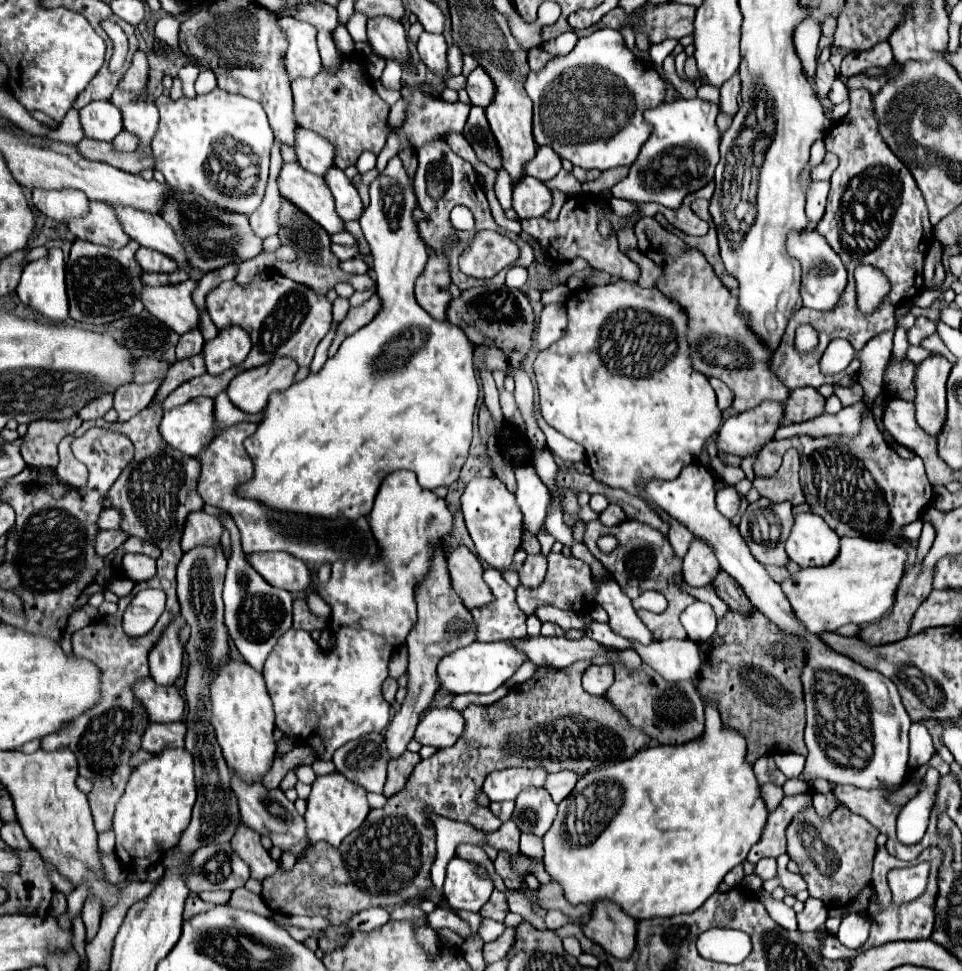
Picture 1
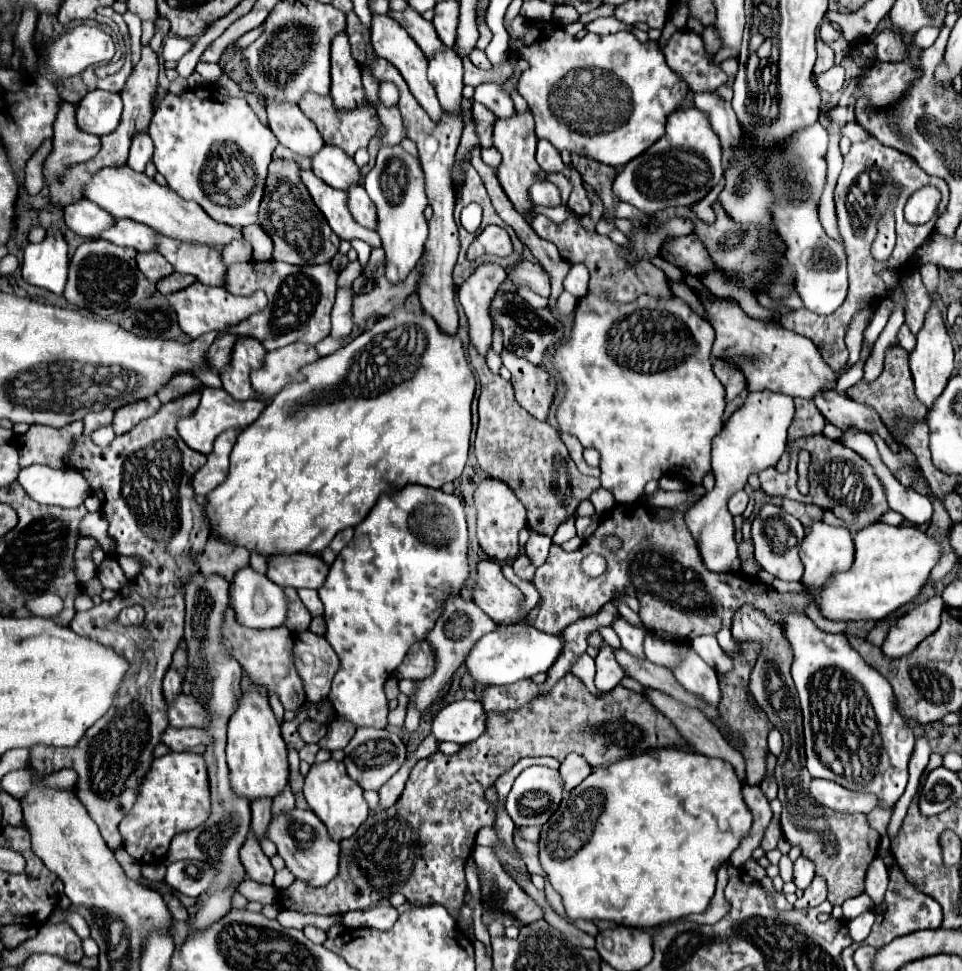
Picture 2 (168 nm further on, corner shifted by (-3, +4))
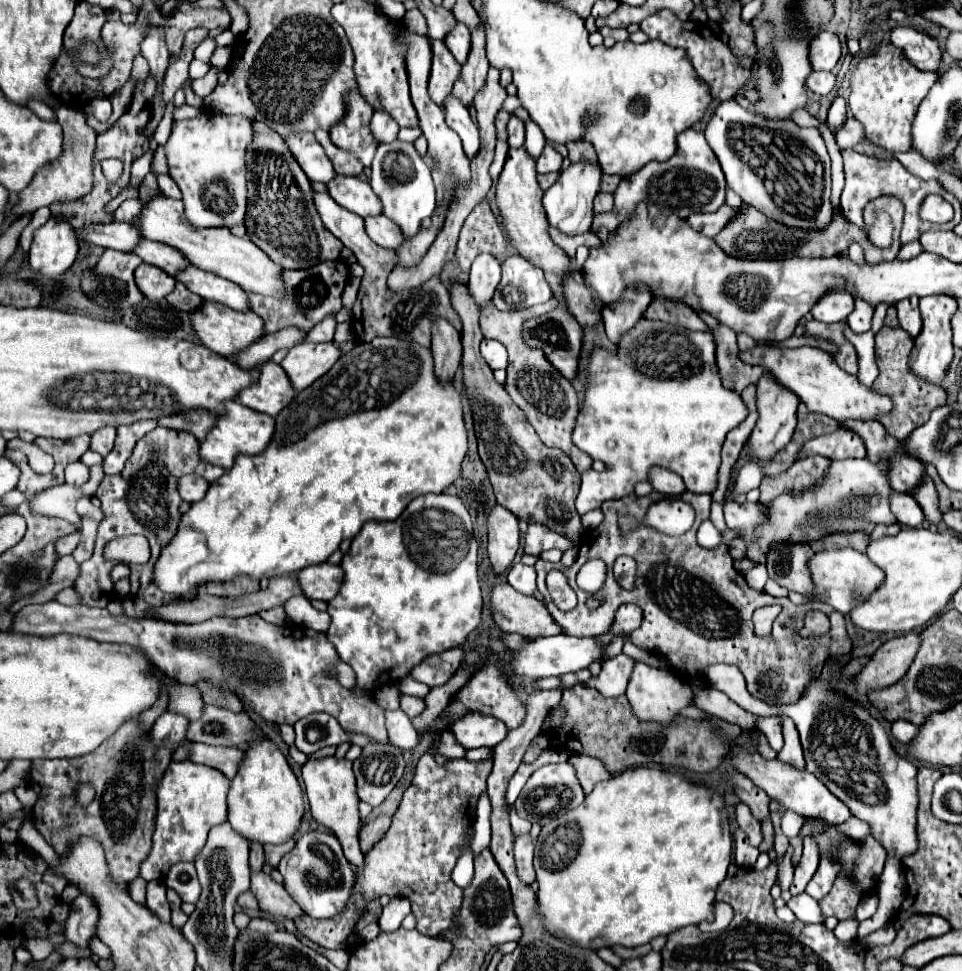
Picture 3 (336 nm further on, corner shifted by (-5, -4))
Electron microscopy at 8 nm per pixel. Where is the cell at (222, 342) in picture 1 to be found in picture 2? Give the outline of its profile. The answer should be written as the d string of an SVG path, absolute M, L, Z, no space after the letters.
M244 336L236 342L236 346L232 350L230 370L224 370L220 374L222 386L232 398L236 398L236 400L248 400L248 398L262 400L262 396L258 396L258 392L254 392L254 388L250 384L250 372L252 372L252 368L262 366L264 356L266 356L266 348L256 338Z

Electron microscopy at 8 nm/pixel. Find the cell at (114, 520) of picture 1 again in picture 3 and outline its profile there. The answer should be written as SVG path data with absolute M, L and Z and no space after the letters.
M74 532L74 534L68 534L68 536L64 536L64 538L60 538L58 542L56 542L56 550L58 550L58 554L60 556L64 556L64 554L72 554L74 550L76 550L76 546L80 544L80 532Z

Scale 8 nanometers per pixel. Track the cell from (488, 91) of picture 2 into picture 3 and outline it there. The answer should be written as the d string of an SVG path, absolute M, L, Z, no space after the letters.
M514 114L508 120L508 144L512 148L520 148L524 144L524 122Z

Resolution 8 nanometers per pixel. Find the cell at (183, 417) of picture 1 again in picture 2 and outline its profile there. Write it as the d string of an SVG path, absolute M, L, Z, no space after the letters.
M204 388L202 390L202 400L200 400L200 406L196 408L196 412L190 418L178 420L178 434L182 436L182 440L192 450L196 450L200 454L210 454L214 438L218 434L222 434L230 428L240 428L242 430L242 428L250 426L262 414L264 408L266 408L266 404L260 402L260 400L240 402L240 400L234 400L224 388Z

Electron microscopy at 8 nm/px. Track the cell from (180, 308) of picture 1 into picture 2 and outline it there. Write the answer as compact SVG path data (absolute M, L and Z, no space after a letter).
M194 282L190 288L184 288L180 292L174 292L168 296L170 306L174 306L174 312L178 314L178 322L182 330L190 338L198 338L206 332L224 332L226 328L240 324L254 312L260 312L262 306L266 306L266 296L262 292L254 292L252 296L234 296L226 292L226 288L218 286L204 286L202 282Z

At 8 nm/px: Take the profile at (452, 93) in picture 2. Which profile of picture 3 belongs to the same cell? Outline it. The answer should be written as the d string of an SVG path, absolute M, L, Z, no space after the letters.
M450 94L444 100L444 112L446 112L446 124L460 136L466 156L468 158L476 156L478 146L480 146L480 138L478 138L478 128L470 118L468 108L460 102L460 98Z

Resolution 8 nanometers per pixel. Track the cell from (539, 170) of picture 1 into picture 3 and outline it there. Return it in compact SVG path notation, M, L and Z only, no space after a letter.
M546 144L540 158L536 160L538 174L548 174L548 172L558 172L562 166L562 156L554 150L554 146Z

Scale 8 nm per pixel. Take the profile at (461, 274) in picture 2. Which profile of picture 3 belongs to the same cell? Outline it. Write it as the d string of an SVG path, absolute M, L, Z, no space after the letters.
M482 200L466 218L456 246L456 260L460 268L468 272L474 258L482 252L488 252L496 258L504 258L508 252L508 238L490 210L488 200Z

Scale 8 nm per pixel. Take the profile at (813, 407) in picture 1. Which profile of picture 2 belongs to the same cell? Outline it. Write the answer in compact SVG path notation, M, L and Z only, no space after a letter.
M834 390L828 392L820 392L814 398L818 410L822 412L822 416L834 424L840 430L862 430L866 434L878 434L880 438L884 438L884 442L890 446L890 450L896 454L898 452L898 442L894 442L894 436L890 434L890 430L882 424L880 416L874 412L874 408L868 408L864 404L858 404L854 400L850 400L848 396L842 396Z

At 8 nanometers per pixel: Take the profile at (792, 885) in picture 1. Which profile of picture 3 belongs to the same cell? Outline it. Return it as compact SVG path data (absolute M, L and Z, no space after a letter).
M806 836L804 838L804 854L802 854L800 864L794 870L794 882L790 886L790 892L792 894L802 894L804 888L806 888L806 884L814 876L816 868L818 868L818 848L816 848L814 838Z

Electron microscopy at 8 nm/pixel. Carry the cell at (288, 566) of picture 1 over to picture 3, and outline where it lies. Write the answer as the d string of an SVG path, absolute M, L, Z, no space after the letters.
M318 564L310 568L302 568L302 572L296 572L296 580L304 592L306 598L316 598L316 600L332 600L340 588L342 580L342 568L334 564Z

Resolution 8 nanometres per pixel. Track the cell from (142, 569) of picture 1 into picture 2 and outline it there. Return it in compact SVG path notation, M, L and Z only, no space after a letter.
M118 558L118 562L120 562L120 566L122 566L122 570L124 570L126 578L128 578L128 580L132 580L132 578L136 576L136 572L138 572L140 564L138 564L134 558Z

